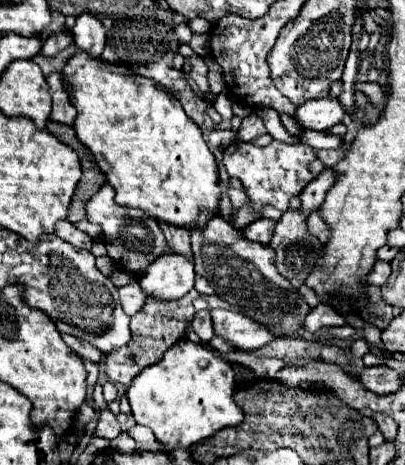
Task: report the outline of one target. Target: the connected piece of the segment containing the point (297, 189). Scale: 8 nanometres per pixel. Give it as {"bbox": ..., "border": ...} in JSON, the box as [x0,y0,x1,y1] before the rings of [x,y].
{"bbox":[223,141,325,229],"border":[[[237,141],[233,147],[229,145],[223,151],[223,165],[231,177],[237,177],[243,183],[243,189],[249,197],[249,205],[233,208],[232,225],[235,229],[243,229],[253,223],[255,219],[261,218],[261,211],[265,205],[287,211],[289,199],[299,195],[303,191],[303,187],[307,183],[311,183],[311,179],[315,179],[315,175],[319,175],[319,171],[325,169],[325,165],[317,157],[315,149],[303,141],[299,141],[297,145],[273,141],[267,147],[255,147],[253,143]]]}

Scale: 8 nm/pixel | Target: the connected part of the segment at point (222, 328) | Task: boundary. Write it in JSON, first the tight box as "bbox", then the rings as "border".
{"bbox":[211,309,279,351],"border":[[[211,309],[215,335],[225,337],[227,341],[235,343],[239,351],[255,351],[277,339],[279,335],[271,333],[271,329],[263,327],[261,323],[241,315],[237,311],[227,309]]]}

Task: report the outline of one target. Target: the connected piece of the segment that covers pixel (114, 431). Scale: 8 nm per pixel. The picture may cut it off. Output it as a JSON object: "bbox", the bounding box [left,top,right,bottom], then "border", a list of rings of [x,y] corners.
{"bbox":[91,409,121,439],"border":[[[105,409],[105,411],[101,411],[101,417],[99,417],[99,423],[97,423],[97,429],[93,431],[91,439],[95,439],[95,437],[115,439],[119,433],[121,433],[121,427],[119,427],[115,415],[113,415],[109,409]]]}

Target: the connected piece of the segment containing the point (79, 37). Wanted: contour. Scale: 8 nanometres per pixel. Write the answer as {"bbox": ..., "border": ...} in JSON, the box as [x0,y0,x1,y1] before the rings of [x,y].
{"bbox":[73,13,105,57],"border":[[[83,13],[77,17],[77,23],[73,27],[75,45],[93,57],[99,57],[105,47],[105,29],[97,17],[91,13]]]}

